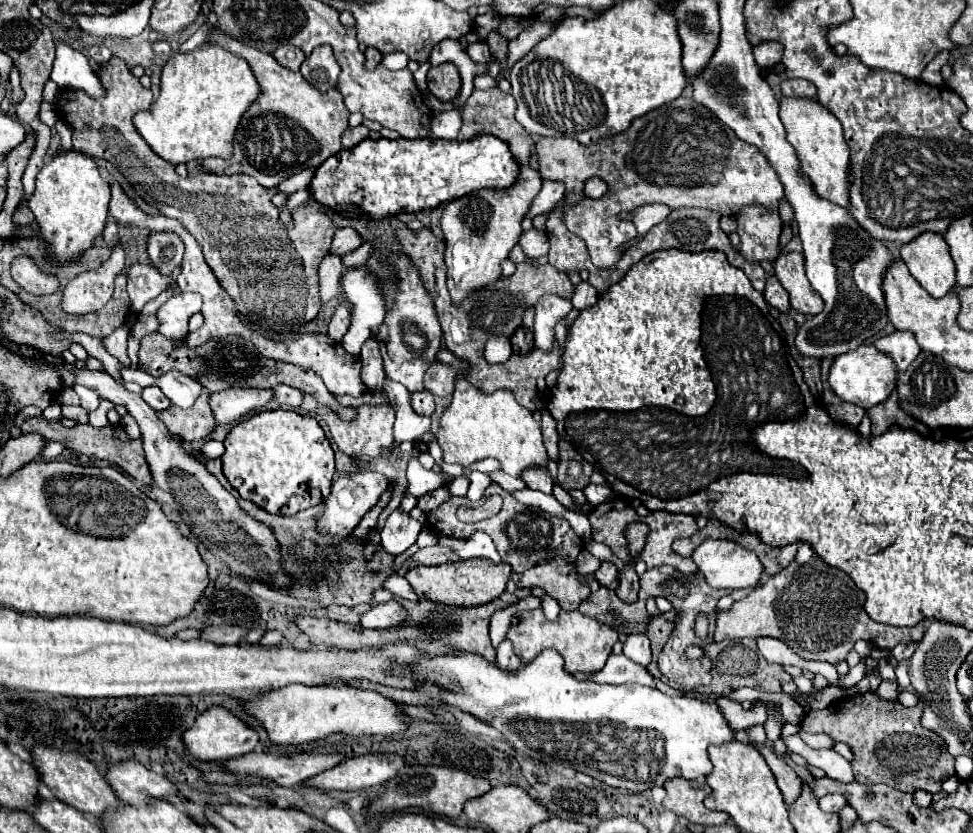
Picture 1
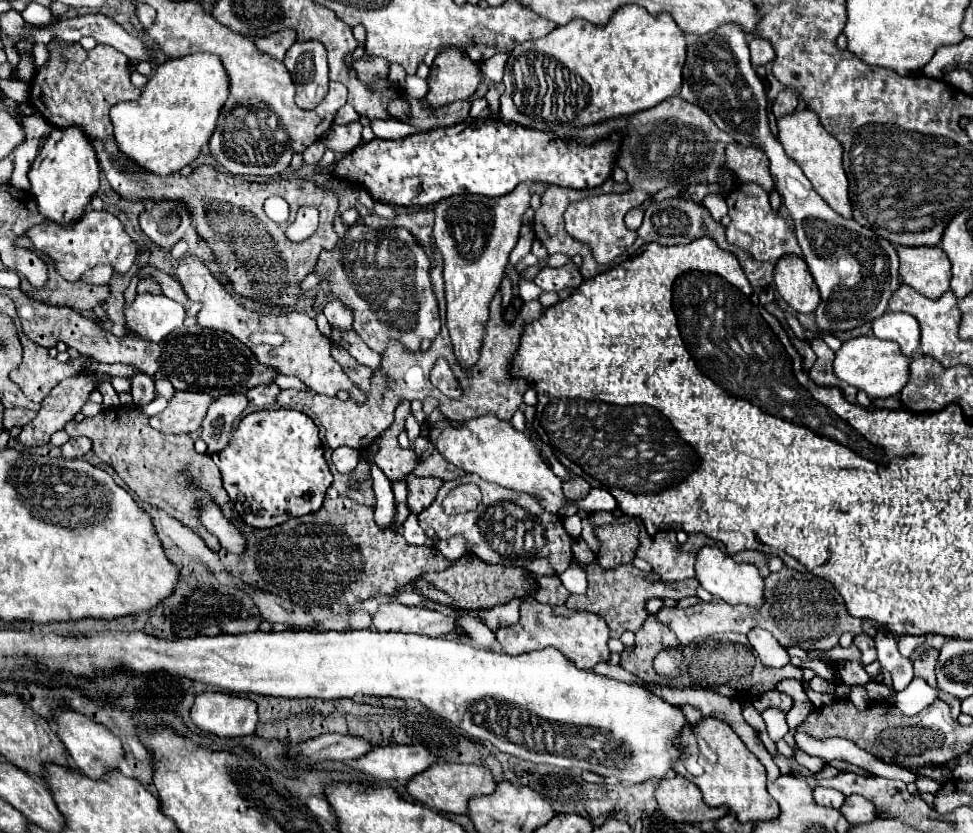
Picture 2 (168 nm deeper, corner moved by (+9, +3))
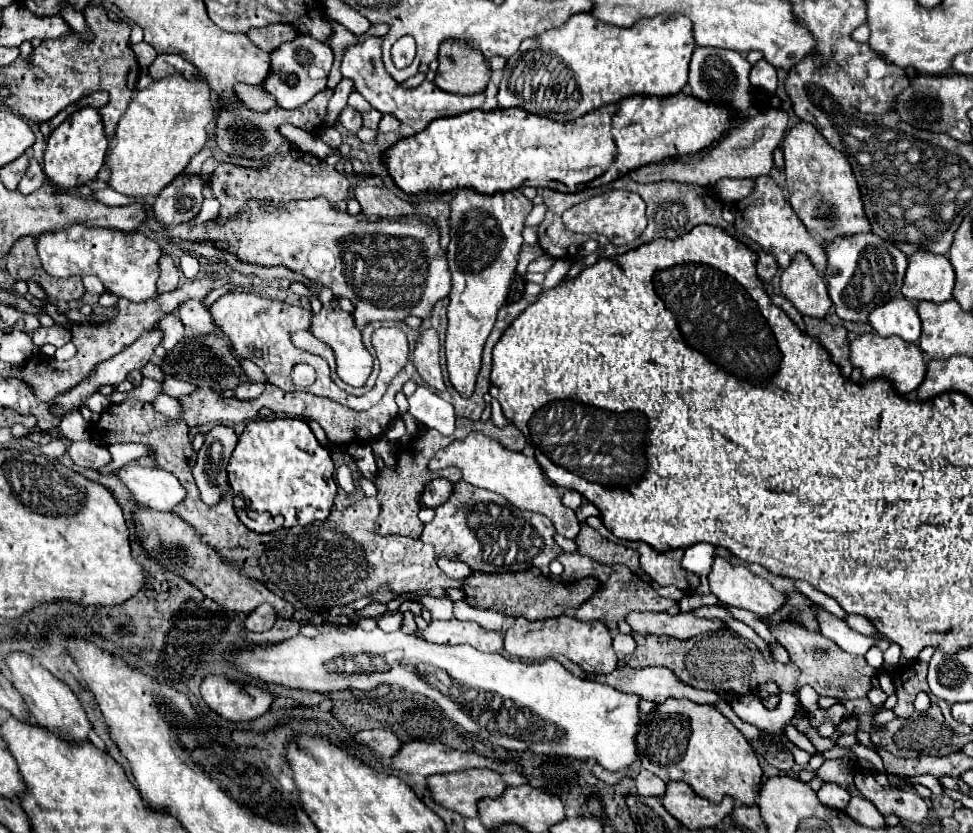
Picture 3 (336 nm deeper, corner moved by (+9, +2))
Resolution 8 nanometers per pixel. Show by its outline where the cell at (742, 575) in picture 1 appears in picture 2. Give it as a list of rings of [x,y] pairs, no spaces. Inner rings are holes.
[[[702,547],[696,555],[696,579],[700,585],[710,591],[714,597],[730,605],[748,605],[748,607],[762,607],[764,603],[764,579],[760,579],[756,565],[736,563],[730,555],[720,551],[718,547]]]

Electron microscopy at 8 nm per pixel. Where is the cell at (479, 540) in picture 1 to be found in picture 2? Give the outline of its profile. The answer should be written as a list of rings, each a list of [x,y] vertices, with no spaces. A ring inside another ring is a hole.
[[[452,537],[450,541],[446,539],[446,541],[436,541],[436,545],[434,545],[438,551],[442,551],[442,553],[446,553],[446,557],[450,559],[458,559],[458,557],[462,557],[464,553],[466,553],[466,549],[464,549],[464,543],[462,543],[462,539],[460,537]]]

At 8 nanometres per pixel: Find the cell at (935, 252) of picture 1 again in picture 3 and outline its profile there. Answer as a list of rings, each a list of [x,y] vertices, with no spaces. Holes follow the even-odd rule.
[[[914,252],[908,256],[908,268],[902,294],[910,300],[946,302],[952,298],[954,268],[946,256],[932,252]]]

